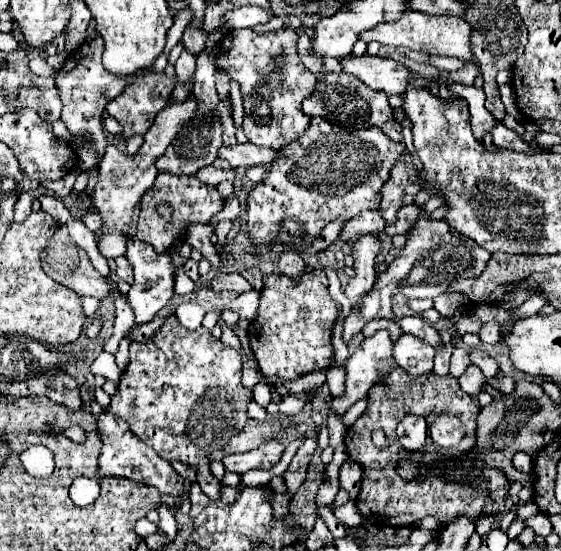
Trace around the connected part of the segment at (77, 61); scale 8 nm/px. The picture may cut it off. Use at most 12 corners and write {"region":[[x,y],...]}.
{"region":[[103,40],[85,42],[57,72],[61,120],[103,156],[109,100],[137,76],[103,68]]}

